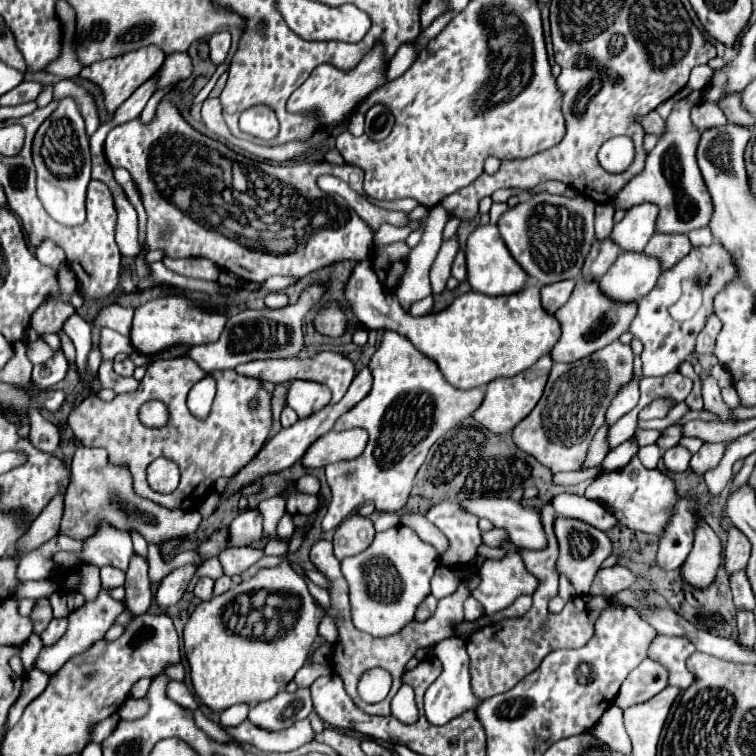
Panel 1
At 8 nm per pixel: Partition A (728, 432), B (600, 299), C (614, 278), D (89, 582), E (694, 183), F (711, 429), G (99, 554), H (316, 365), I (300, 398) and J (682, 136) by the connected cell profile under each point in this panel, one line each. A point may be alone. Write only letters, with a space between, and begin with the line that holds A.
A F
B
C
D
E J
G
H
I

